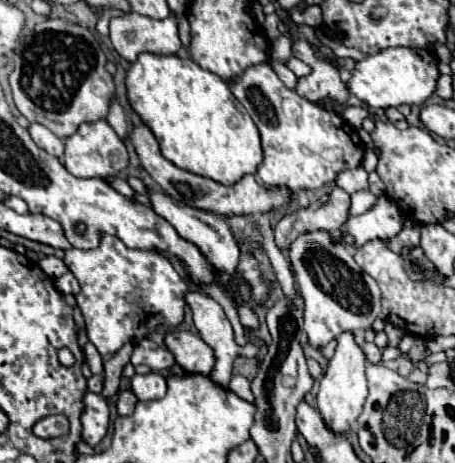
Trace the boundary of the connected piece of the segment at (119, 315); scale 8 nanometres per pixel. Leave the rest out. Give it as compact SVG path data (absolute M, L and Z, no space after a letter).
M104 235L98 249L68 249L64 263L82 287L76 301L84 315L86 335L104 359L126 341L138 343L144 339L156 323L178 325L184 317L184 293L188 287L162 253L128 249L120 239Z

